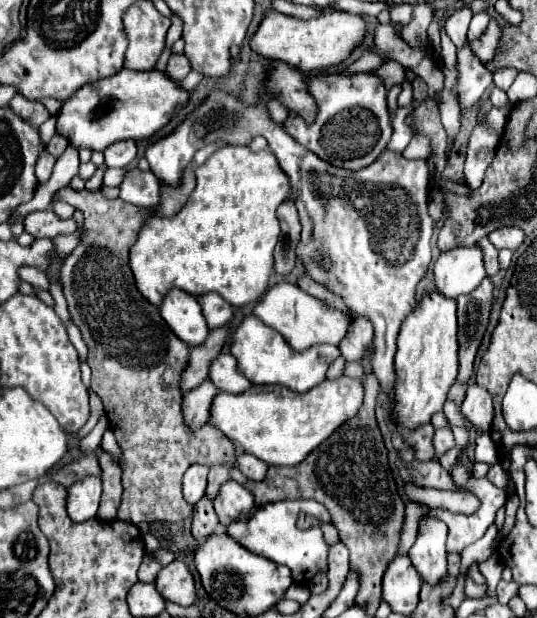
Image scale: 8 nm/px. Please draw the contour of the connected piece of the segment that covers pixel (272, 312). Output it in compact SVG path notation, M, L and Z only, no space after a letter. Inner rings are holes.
M281 282L269 288L265 296L259 300L259 304L255 306L253 314L259 316L271 328L275 328L279 334L283 334L289 346L299 352L315 344L339 344L349 332L349 326L353 322L349 314L343 314L341 310L329 306L325 300L309 296L299 286L293 286L289 282Z

